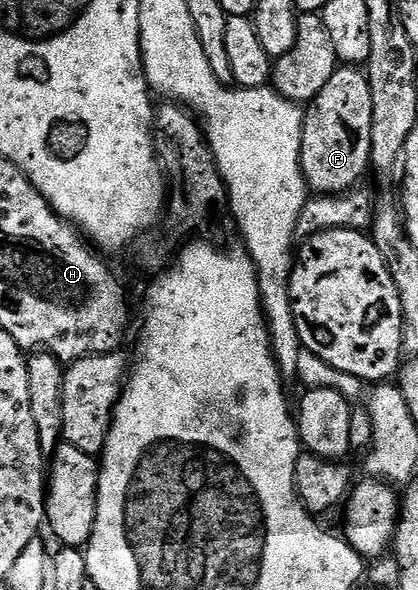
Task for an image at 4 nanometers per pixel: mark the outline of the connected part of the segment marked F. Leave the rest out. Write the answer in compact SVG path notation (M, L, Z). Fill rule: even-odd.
M342 64L305 109L301 170L306 186L314 194L348 193L362 184L361 176L371 169L372 123L368 72L361 67Z

